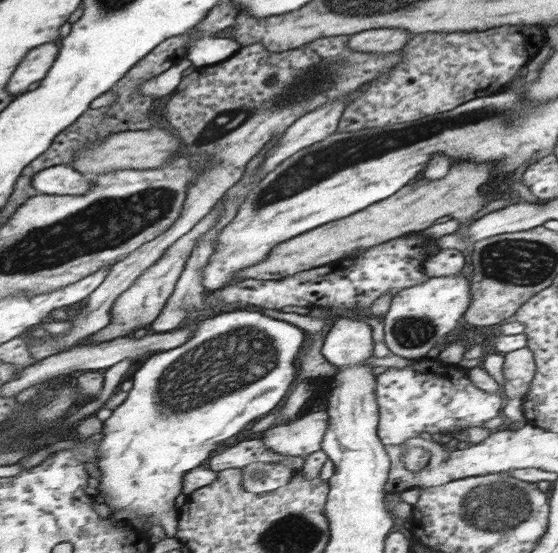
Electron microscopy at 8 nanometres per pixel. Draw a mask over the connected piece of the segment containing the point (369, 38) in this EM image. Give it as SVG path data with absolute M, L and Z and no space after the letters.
M374 29L362 31L362 35L352 35L350 49L364 53L392 53L406 45L408 33L402 29Z

